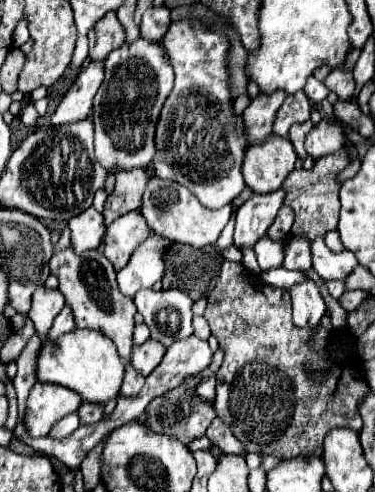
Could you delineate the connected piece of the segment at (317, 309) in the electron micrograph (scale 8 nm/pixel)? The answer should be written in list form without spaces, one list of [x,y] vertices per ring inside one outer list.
[[[313,281],[289,289],[293,299],[293,323],[299,329],[315,329],[327,311],[319,287]]]

